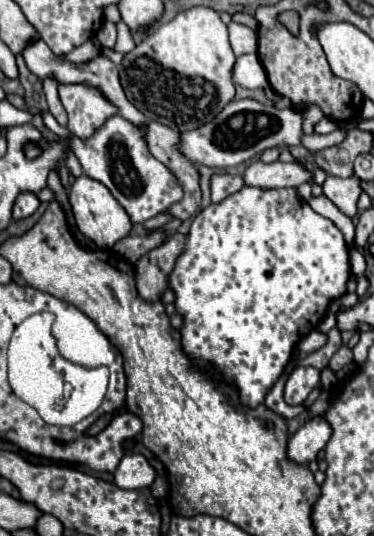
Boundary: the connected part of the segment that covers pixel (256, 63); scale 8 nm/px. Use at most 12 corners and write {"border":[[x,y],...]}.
{"border":[[256,54],[236,58],[234,82],[244,88],[268,88]]}

